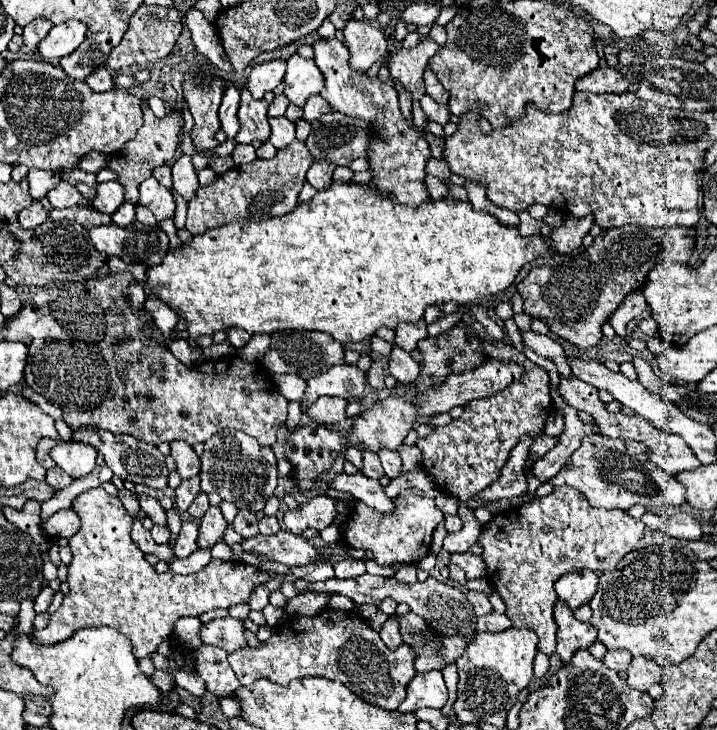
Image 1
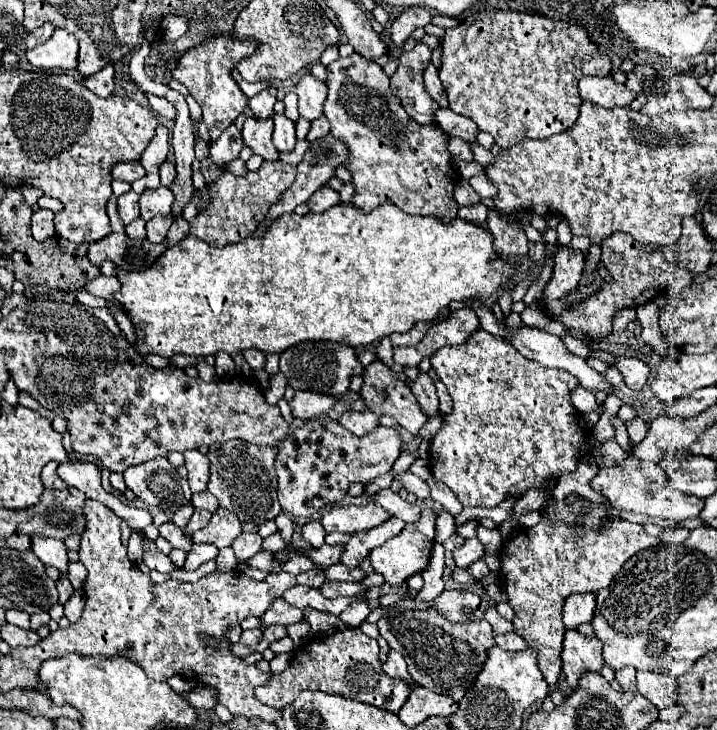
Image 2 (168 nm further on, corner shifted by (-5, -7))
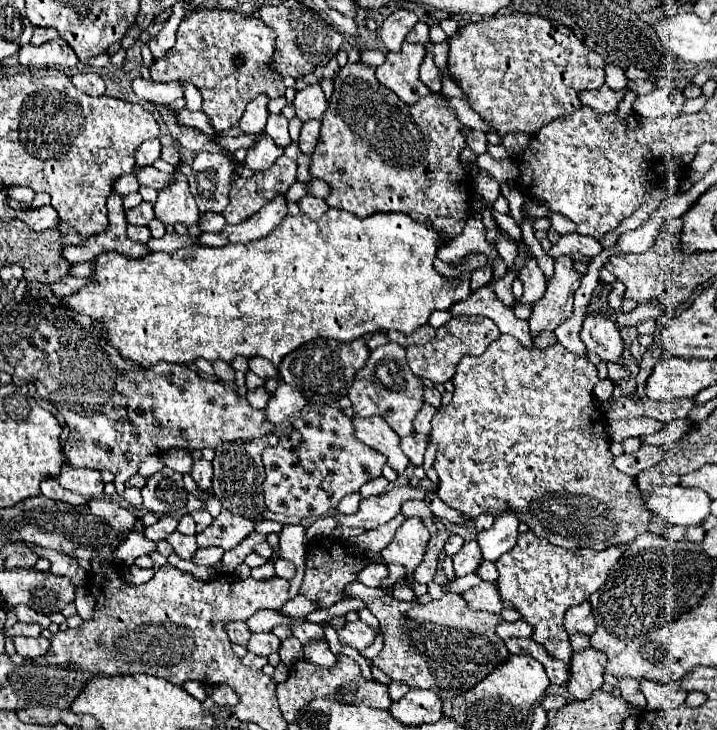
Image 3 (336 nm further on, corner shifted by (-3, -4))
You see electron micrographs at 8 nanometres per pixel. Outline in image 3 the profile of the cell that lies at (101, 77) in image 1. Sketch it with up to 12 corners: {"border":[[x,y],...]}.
{"border":[[79,73],[71,81],[81,93],[99,97],[105,83],[97,73]]}

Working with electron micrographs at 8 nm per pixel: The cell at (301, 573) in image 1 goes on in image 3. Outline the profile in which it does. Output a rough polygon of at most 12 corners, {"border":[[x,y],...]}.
{"border":[[357,581],[379,619],[373,665],[443,701],[511,655],[501,615],[461,595],[397,603]]}

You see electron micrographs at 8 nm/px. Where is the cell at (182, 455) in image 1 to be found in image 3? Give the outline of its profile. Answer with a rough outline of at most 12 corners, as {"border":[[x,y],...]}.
{"border":[[205,459],[195,461],[191,477],[199,489],[209,489],[213,465]]}

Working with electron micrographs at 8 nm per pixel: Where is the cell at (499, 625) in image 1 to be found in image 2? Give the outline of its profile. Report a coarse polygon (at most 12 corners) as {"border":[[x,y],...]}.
{"border":[[515,632],[495,634],[503,650],[525,650],[527,642]]}

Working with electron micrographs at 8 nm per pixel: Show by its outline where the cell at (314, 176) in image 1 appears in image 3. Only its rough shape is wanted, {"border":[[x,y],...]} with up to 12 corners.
{"border":[[301,197],[301,213],[317,221],[329,209],[323,199]]}

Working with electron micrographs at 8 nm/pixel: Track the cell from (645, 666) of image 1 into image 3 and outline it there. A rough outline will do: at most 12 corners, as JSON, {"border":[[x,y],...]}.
{"border":[[641,679],[649,711],[673,709],[685,703],[679,681],[653,683]]}

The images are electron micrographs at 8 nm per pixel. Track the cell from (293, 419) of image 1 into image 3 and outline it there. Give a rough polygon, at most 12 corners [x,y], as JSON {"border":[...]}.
{"border":[[405,213],[97,255],[61,307],[123,359],[277,368],[471,295]]}

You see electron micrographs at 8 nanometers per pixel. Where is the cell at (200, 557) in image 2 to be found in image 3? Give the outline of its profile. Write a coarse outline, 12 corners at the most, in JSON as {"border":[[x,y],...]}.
{"border":[[219,547],[199,549],[193,557],[195,565],[213,567],[221,561]]}

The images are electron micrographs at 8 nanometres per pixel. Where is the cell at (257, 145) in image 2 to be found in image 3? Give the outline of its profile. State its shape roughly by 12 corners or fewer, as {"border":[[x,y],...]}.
{"border":[[263,133],[247,151],[245,167],[265,171],[283,149]]}

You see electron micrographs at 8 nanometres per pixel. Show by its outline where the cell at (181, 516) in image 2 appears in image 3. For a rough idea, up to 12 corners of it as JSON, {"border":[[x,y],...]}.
{"border":[[161,517],[145,527],[149,541],[161,541],[177,529],[177,519]]}

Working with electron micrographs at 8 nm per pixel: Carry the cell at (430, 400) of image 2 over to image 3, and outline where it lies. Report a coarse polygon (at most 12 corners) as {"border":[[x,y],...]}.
{"border":[[423,405],[413,427],[415,433],[429,435],[435,407]]}

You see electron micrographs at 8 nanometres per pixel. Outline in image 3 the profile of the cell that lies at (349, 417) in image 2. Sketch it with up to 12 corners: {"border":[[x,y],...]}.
{"border":[[355,417],[357,437],[385,455],[397,475],[409,467],[399,437],[381,417]]}

